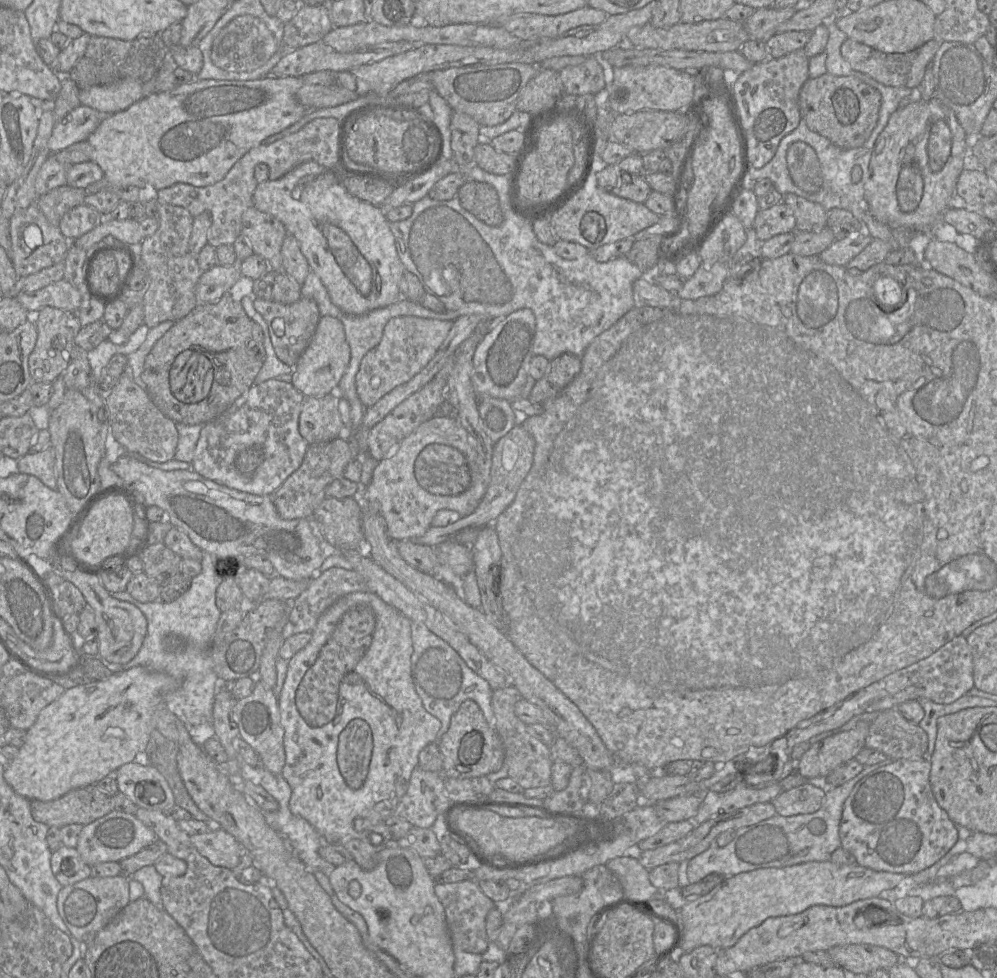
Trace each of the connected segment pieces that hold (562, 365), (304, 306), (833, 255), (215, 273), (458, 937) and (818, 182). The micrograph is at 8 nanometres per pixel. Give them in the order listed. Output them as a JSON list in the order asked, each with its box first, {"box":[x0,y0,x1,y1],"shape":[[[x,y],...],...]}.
[{"box":[529,353,581,404],"shape":[[[563,353],[550,361],[542,378],[536,380],[529,399],[543,404],[561,392],[580,372],[581,360],[578,356]]]},{"box":[253,297,321,367],"shape":[[[302,297],[295,303],[281,304],[274,300],[255,298],[253,305],[268,325],[277,357],[288,366],[294,367],[309,345],[321,318],[316,302],[313,299]]]},{"box":[819,230,873,266],"shape":[[[862,230],[841,240],[835,240],[827,249],[819,254],[819,257],[826,264],[846,266],[872,240],[873,238],[865,230]]]},{"box":[195,265,241,304],"shape":[[[215,265],[202,273],[195,288],[198,304],[216,302],[240,279],[241,273],[238,265]]]},{"box":[434,879,495,954],"shape":[[[466,879],[455,883],[436,883],[434,891],[444,907],[447,927],[453,946],[463,951],[483,954],[488,950],[489,940],[485,929],[485,919],[495,903],[488,898],[474,879]]]},{"box":[786,141,823,193],"shape":[[[802,141],[792,143],[787,149],[786,163],[795,186],[809,193],[820,190],[823,184],[821,166],[810,145]]]}]

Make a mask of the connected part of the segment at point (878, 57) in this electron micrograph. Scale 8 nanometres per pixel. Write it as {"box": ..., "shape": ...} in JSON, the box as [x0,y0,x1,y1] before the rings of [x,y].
{"box":[840,38,940,88],"shape":[[[846,38],[840,47],[840,52],[853,70],[866,74],[883,85],[915,88],[922,82],[926,67],[932,61],[939,45],[940,42],[931,39],[910,52],[884,53],[850,38]]]}

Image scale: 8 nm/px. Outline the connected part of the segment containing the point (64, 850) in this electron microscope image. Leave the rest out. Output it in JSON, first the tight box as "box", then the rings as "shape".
{"box":[51,845,91,886],"shape":[[[61,845],[51,855],[51,869],[62,886],[72,885],[91,876],[91,866],[86,864],[76,848]]]}

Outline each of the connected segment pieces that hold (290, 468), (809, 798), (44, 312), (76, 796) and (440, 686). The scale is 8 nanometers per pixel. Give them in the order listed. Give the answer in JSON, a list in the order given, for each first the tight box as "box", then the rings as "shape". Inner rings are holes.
[{"box":[191,379,309,496],"shape":[[[270,379],[252,385],[224,413],[202,426],[191,468],[204,478],[230,489],[270,496],[300,467],[309,446],[299,432],[299,416],[305,399],[292,383]]]},{"box":[773,782,826,816],"shape":[[[808,782],[798,787],[781,792],[773,801],[776,811],[781,816],[814,813],[823,804],[826,792]]]},{"box":[28,307,81,383],"shape":[[[44,307],[33,315],[37,328],[37,340],[29,355],[28,366],[32,382],[52,383],[68,367],[74,357],[74,337],[81,328],[76,314],[68,314],[62,309]]]},{"box":[30,785,113,827],"shape":[[[96,785],[74,789],[53,801],[30,800],[32,818],[49,827],[87,825],[113,810],[112,797]]]},{"box":[411,621,495,744],"shape":[[[412,621],[411,636],[413,643],[411,676],[416,692],[427,712],[438,718],[442,724],[434,742],[436,744],[441,742],[449,729],[452,715],[465,700],[475,701],[488,725],[495,729],[495,716],[491,704],[493,691],[490,684],[474,672],[446,641],[423,623]]]}]

